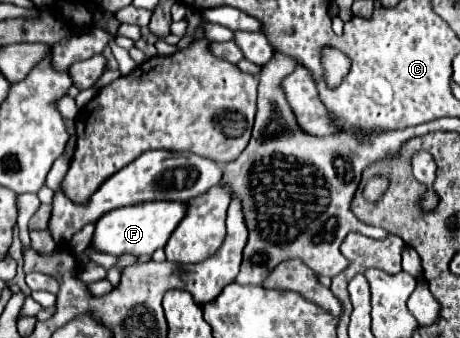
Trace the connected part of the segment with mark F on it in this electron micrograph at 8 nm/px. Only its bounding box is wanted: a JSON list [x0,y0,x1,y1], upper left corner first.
[91,201,185,255]

